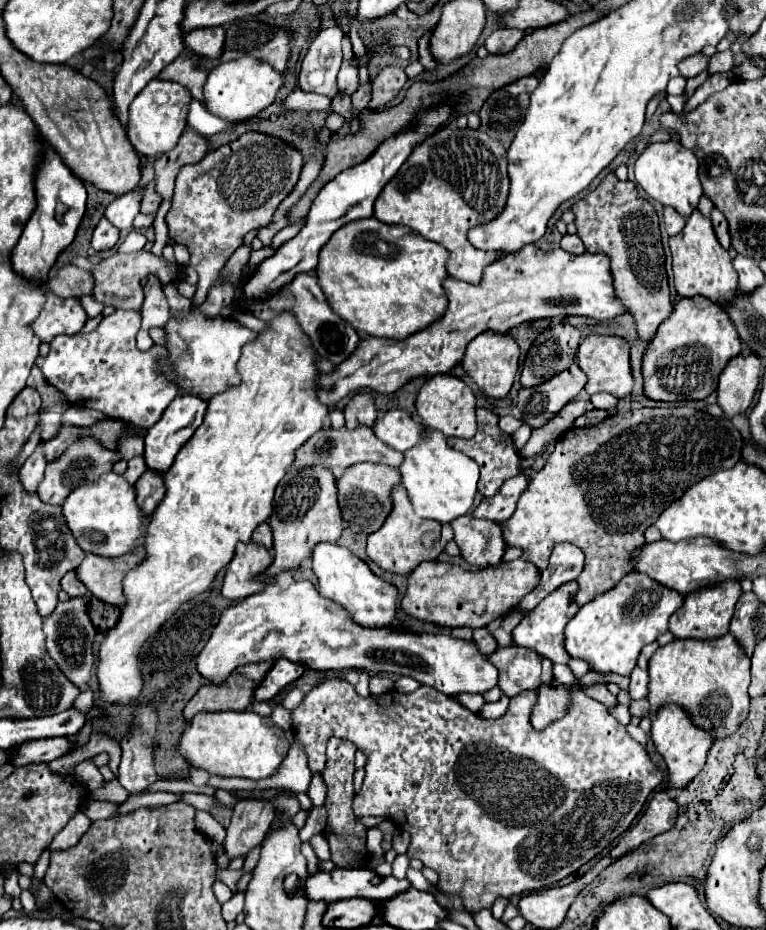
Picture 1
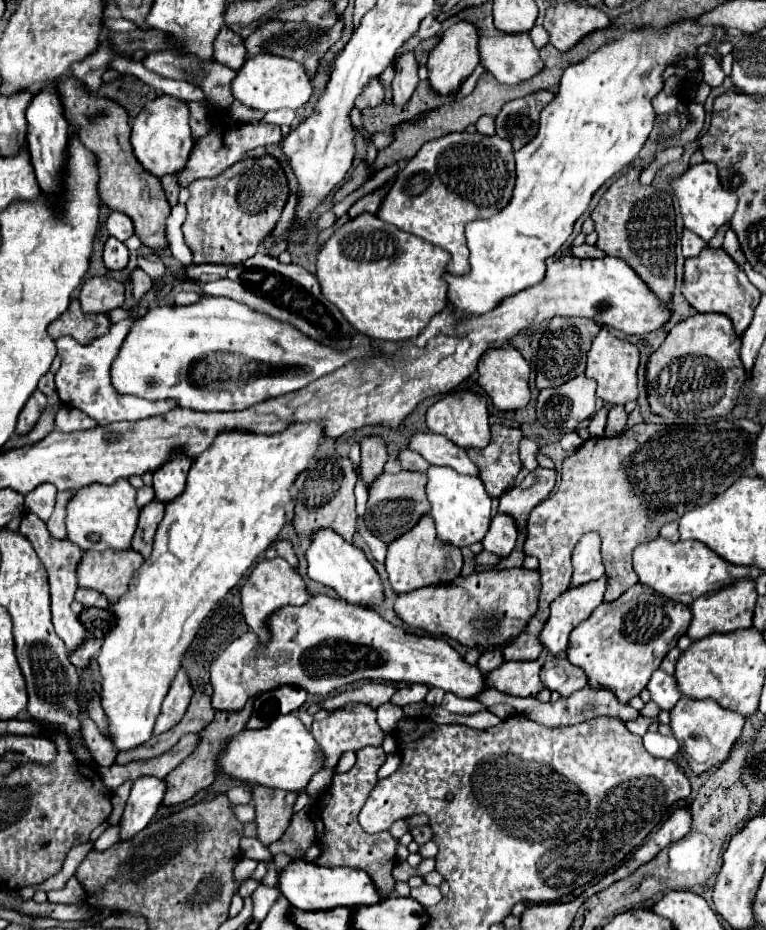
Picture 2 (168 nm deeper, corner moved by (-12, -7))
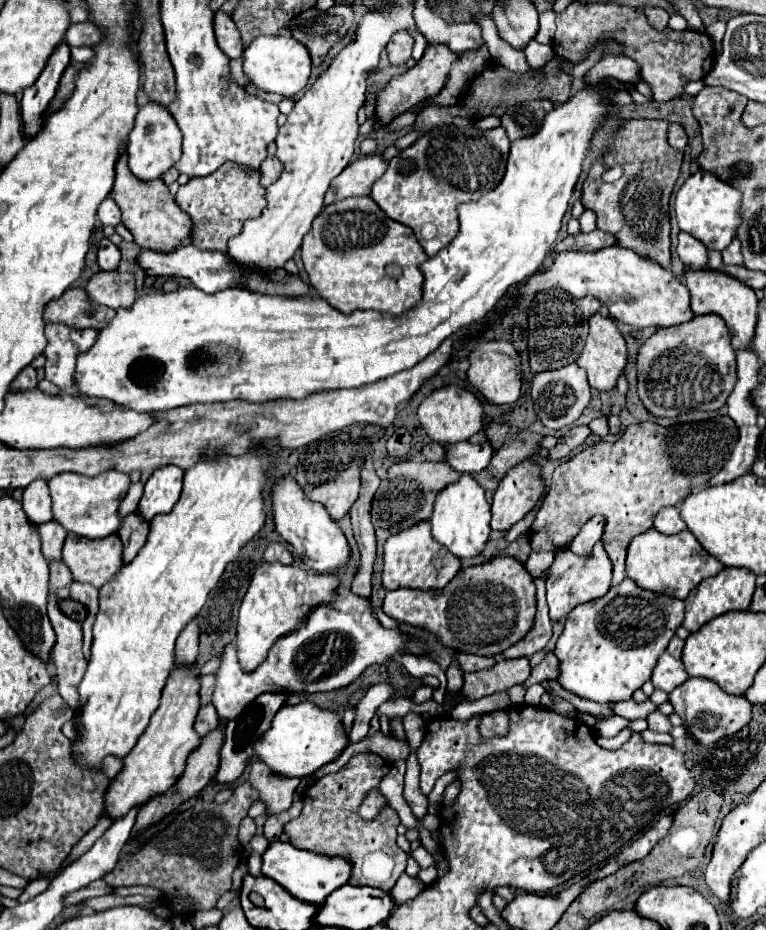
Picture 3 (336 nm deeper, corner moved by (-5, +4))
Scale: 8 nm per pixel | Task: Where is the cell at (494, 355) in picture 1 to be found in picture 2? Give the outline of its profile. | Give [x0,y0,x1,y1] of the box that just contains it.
[478,345,530,411]

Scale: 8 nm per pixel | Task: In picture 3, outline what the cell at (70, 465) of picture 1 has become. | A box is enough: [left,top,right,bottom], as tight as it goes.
[39,520,65,560]

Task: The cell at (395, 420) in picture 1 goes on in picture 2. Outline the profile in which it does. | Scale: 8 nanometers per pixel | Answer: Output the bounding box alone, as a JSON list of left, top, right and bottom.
[410,433,478,477]

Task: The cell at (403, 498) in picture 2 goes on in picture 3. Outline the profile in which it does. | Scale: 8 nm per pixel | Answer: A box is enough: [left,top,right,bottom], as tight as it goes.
[371,460,459,544]

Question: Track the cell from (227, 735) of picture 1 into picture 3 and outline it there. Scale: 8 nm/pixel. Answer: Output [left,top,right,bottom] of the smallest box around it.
[253,702,349,778]

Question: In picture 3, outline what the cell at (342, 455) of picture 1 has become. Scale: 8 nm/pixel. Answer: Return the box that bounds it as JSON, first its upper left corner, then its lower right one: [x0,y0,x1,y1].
[421,442,445,462]

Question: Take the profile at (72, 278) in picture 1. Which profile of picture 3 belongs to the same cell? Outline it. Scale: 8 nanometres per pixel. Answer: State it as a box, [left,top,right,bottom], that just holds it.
[85,270,135,310]

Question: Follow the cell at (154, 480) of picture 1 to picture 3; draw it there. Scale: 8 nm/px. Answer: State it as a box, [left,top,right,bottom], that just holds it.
[117,512,149,562]

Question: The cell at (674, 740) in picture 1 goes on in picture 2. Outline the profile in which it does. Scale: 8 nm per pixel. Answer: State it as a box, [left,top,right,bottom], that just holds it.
[670,699,744,775]

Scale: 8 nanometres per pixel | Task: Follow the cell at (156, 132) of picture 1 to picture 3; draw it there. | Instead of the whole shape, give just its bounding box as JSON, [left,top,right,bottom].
[129,102,181,180]

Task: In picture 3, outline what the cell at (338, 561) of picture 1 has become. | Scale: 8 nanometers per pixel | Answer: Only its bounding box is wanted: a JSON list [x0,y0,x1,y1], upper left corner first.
[273,478,351,574]

